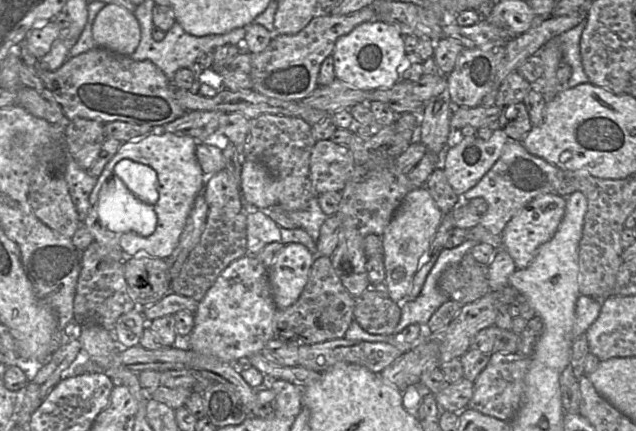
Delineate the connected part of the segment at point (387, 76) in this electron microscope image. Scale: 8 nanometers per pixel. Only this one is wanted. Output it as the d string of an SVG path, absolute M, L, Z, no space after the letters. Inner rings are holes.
M365 22L335 43L332 57L335 78L352 89L372 92L389 89L401 79L405 65L403 35L393 25L383 22Z

